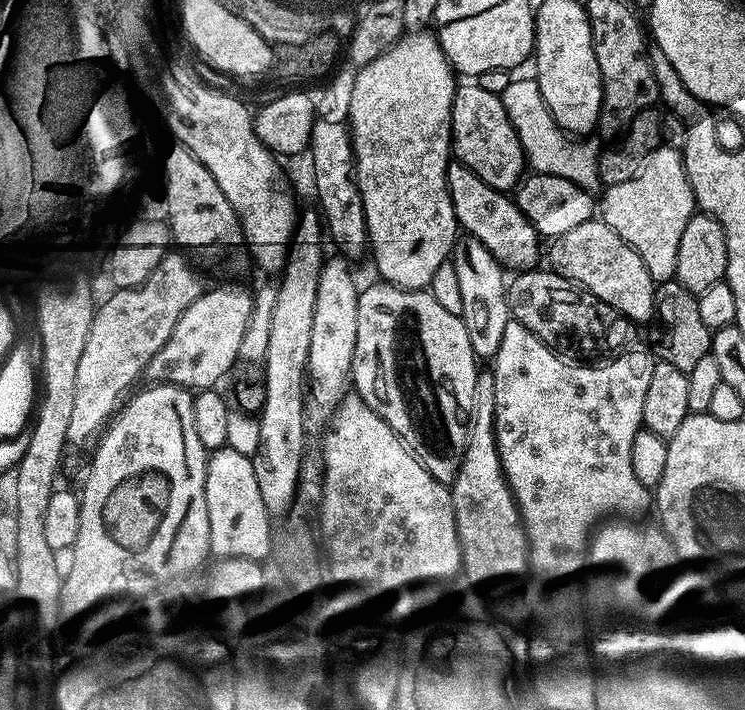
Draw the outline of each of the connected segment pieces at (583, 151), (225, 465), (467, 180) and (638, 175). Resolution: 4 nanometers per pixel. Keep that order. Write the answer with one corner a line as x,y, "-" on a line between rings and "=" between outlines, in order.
513,78
506,86
506,90
499,93
499,97
522,142
527,167
533,173
541,172
554,174
558,178
570,178
570,182
589,190
601,187
601,149
596,149
592,144
584,144
588,142
573,138
556,125
542,98
542,90
538,90
535,78
=
230,447
219,448
208,457
206,470
206,510
210,514
211,555
249,556
264,562
274,552
274,521
268,515
266,502
258,491
258,478
254,478
251,456
243,456
=
452,162
448,165
448,189
456,223
469,237
477,239
500,265
510,270
532,270
542,260
542,237
531,222
518,210
511,195
494,190
466,165
=
667,146
655,148
644,159
644,163
636,171
634,178
626,178
626,182
609,184
603,192
604,197
599,197
598,200
598,212
604,224
610,226
610,230
614,230
614,234
618,234
622,242
629,244
638,254
638,258
642,258
642,266
646,266
654,282
673,279
678,262
678,241
682,239
682,234
686,230
686,222
690,222
690,218
697,211
694,190
690,186
684,169
681,149
679,147
667,148

